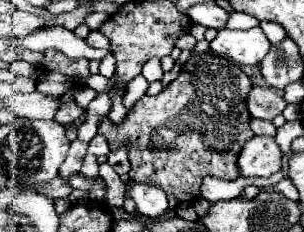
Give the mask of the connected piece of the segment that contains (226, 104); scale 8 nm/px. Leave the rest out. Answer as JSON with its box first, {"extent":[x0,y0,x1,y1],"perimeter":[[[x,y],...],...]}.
{"extent":[99,53,255,207],"perimeter":[[[191,53],[189,61],[179,71],[179,77],[175,81],[171,81],[161,93],[157,93],[153,97],[145,95],[143,99],[139,99],[129,109],[129,113],[121,125],[111,123],[109,117],[101,119],[99,133],[107,137],[111,151],[117,151],[127,137],[131,139],[131,149],[129,149],[131,181],[161,187],[167,193],[171,207],[191,205],[199,199],[201,179],[205,175],[229,179],[229,181],[239,177],[239,171],[237,171],[239,151],[255,135],[249,127],[251,115],[245,107],[245,99],[249,97],[249,91],[251,91],[251,81],[237,65],[233,65],[213,53]]]}

